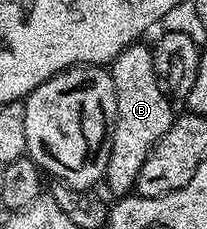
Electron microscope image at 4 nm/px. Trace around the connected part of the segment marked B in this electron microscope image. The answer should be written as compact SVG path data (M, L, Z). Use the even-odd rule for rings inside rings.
M147 44L127 45L111 62L110 72L116 92L116 115L112 122L110 151L102 181L115 195L128 195L136 188L138 171L142 171L146 155L150 155L156 140L170 131L174 120L173 102L164 94L164 88L154 75L152 50Z

